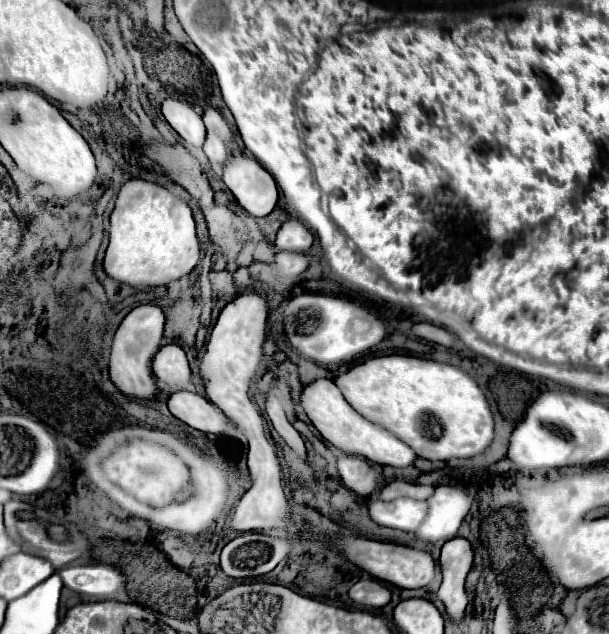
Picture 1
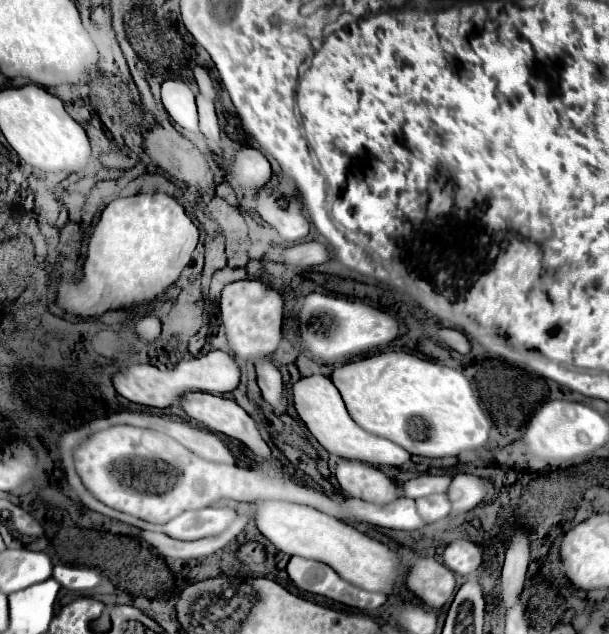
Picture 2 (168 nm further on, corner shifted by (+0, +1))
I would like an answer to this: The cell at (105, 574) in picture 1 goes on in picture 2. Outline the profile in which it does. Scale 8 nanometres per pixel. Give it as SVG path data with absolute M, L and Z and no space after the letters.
M53 566L53 578L67 590L91 590L101 582L101 572L97 568L77 568L77 566Z

